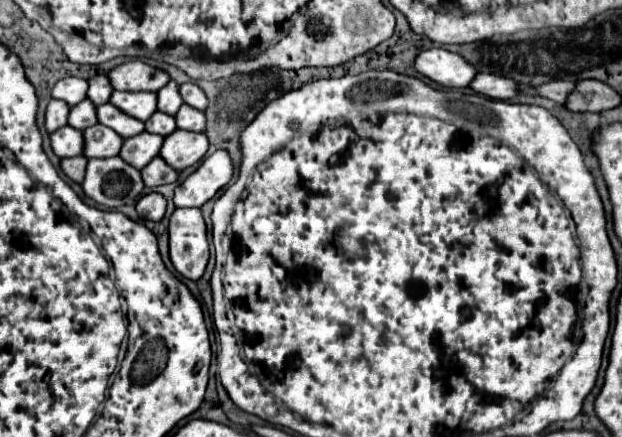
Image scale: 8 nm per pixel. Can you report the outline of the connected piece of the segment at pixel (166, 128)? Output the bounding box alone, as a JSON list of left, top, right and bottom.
[145,111,177,137]

